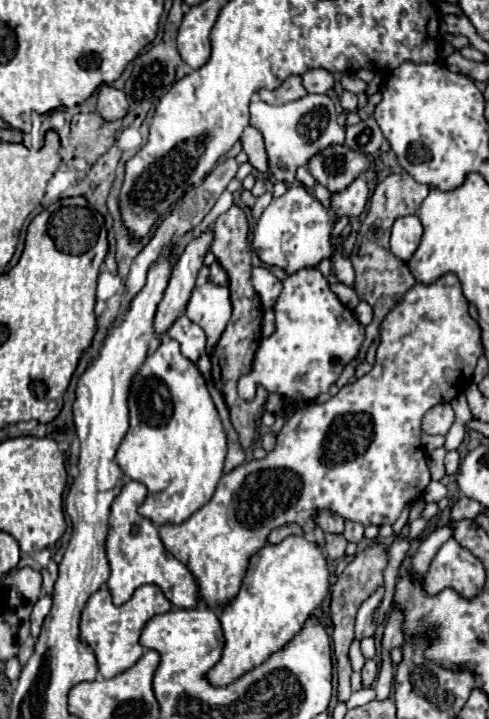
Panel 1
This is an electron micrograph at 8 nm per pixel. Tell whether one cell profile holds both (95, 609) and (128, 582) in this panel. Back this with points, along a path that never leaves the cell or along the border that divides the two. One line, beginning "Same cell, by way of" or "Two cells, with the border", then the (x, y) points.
Two cells, with the border (106, 584), (116, 606), (121, 606), (130, 600), (136, 588), (144, 584), (155, 584), (162, 589), (165, 597), (170, 600), (173, 607)

